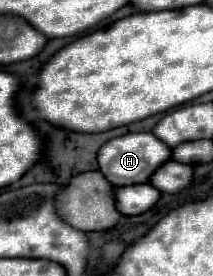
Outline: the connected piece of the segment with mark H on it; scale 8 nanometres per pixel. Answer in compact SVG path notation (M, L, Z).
M128 133L116 139L110 139L100 151L98 151L98 165L100 171L108 177L112 185L136 185L146 183L152 173L162 167L166 161L170 161L172 149L164 145L154 133Z

